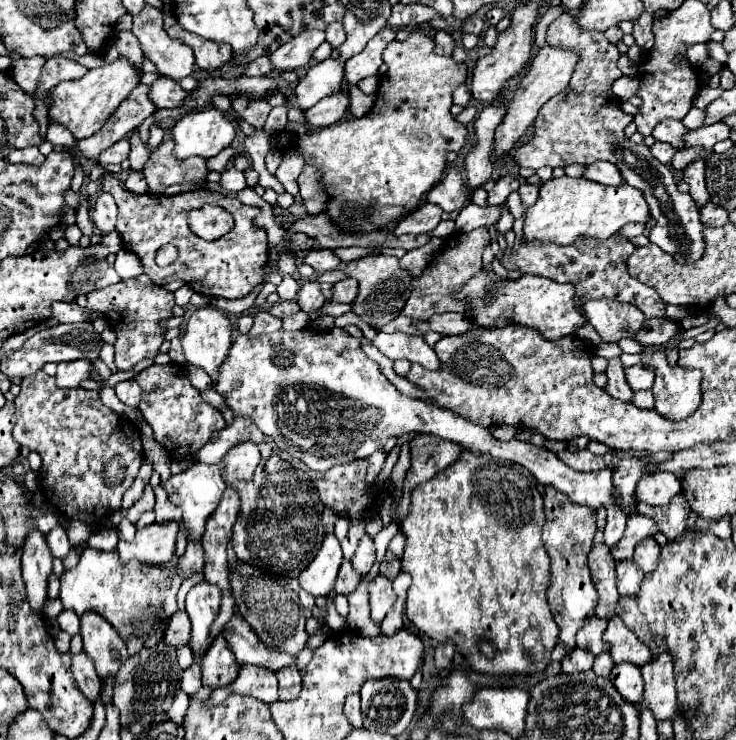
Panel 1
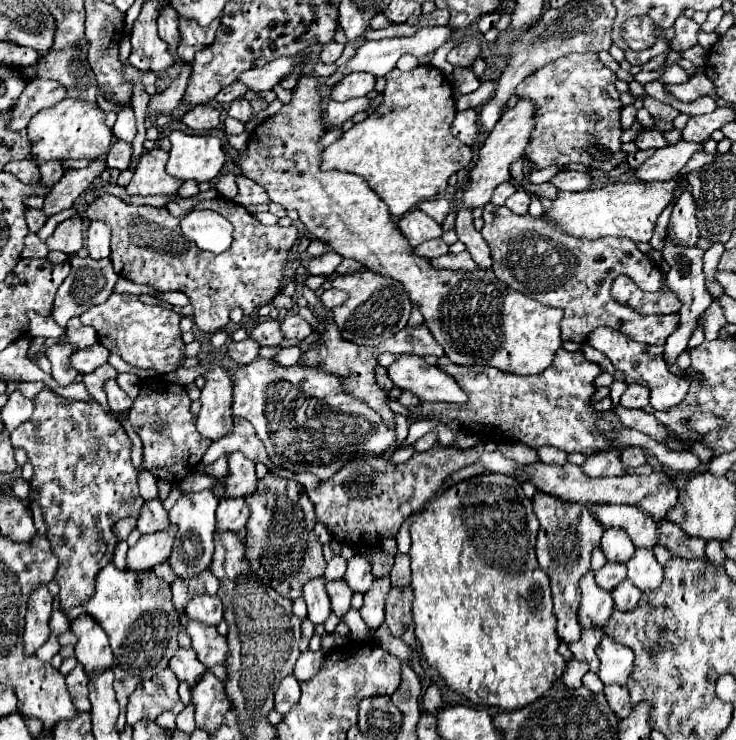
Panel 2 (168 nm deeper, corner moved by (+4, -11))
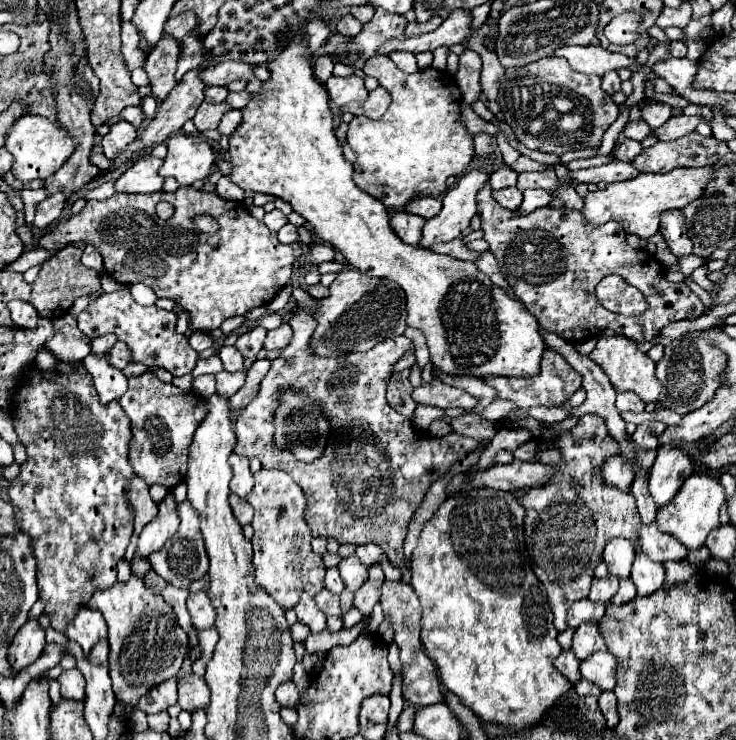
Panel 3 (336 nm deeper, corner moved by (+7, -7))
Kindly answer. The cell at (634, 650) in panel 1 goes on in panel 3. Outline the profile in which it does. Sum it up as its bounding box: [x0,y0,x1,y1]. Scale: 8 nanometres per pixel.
[581,652,615,690]

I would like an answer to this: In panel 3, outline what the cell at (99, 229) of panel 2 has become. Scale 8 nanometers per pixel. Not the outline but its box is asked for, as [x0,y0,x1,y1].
[81,244,105,272]

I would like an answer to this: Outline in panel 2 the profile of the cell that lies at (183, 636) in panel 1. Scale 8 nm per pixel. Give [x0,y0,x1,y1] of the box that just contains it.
[168,646,206,686]

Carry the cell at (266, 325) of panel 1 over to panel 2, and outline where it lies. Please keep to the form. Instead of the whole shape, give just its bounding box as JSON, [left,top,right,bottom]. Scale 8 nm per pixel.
[228,336,260,364]

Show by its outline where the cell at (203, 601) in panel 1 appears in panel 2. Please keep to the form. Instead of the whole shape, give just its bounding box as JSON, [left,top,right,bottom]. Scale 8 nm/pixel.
[186,596,222,624]

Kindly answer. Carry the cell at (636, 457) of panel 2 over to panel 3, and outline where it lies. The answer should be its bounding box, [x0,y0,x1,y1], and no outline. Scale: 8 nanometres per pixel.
[633,422,667,448]

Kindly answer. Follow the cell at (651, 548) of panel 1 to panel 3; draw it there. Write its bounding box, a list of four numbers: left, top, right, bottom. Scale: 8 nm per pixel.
[631,552,665,596]

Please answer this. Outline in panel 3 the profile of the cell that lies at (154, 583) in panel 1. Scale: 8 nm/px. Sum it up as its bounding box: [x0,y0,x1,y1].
[87,576,189,706]

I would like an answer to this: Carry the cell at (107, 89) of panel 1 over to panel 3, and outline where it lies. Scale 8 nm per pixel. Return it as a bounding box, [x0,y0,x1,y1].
[3,116,75,182]

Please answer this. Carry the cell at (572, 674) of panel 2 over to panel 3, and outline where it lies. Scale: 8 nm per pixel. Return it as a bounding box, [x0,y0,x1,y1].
[555,650,581,684]

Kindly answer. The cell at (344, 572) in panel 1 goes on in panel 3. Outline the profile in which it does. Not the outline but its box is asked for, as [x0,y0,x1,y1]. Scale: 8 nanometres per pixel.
[315,588,341,616]

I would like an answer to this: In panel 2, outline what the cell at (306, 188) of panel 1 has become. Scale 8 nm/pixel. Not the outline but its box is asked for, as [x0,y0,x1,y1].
[238,76,562,374]

